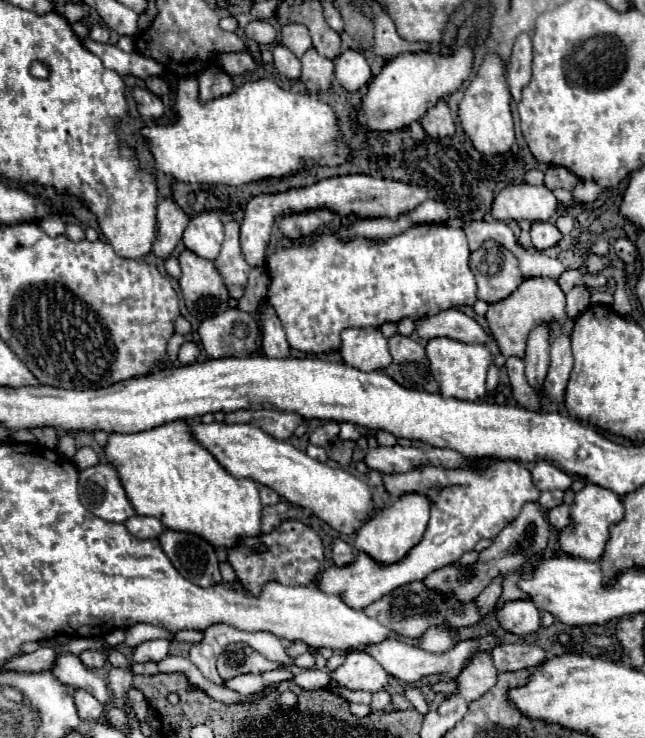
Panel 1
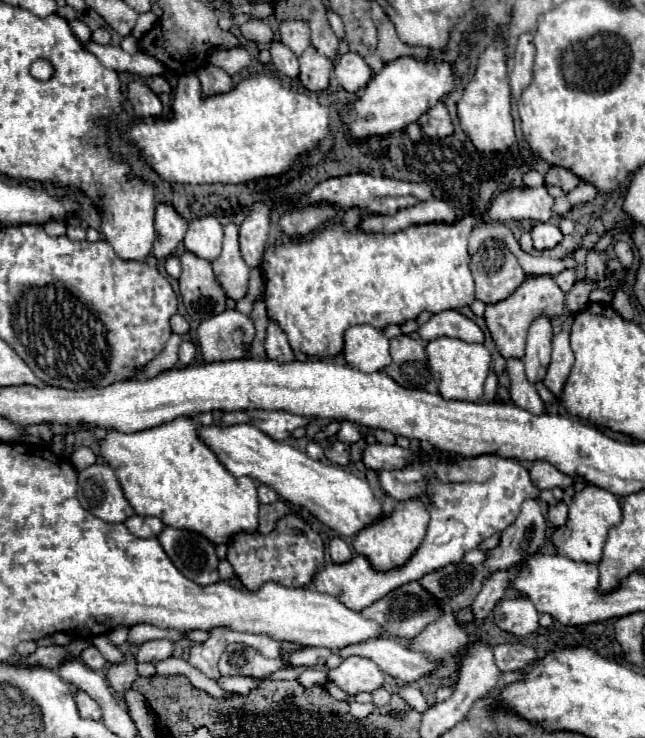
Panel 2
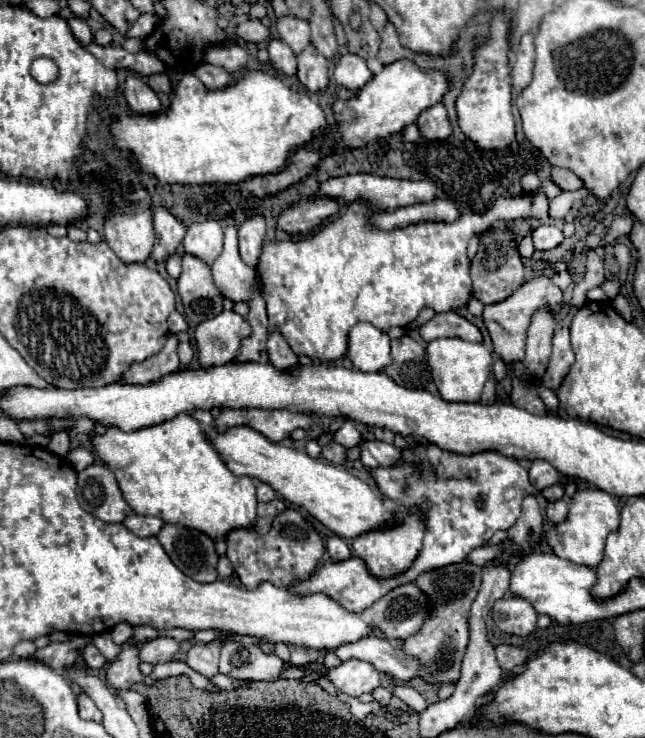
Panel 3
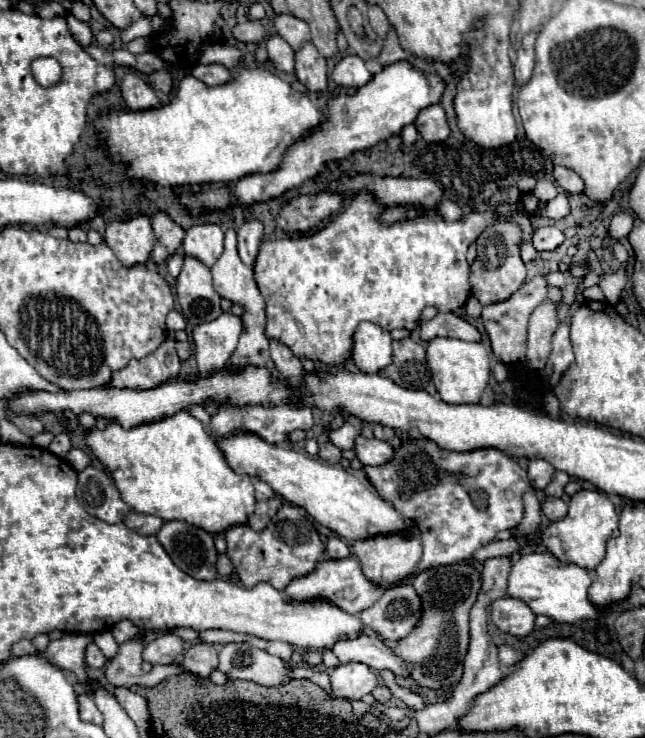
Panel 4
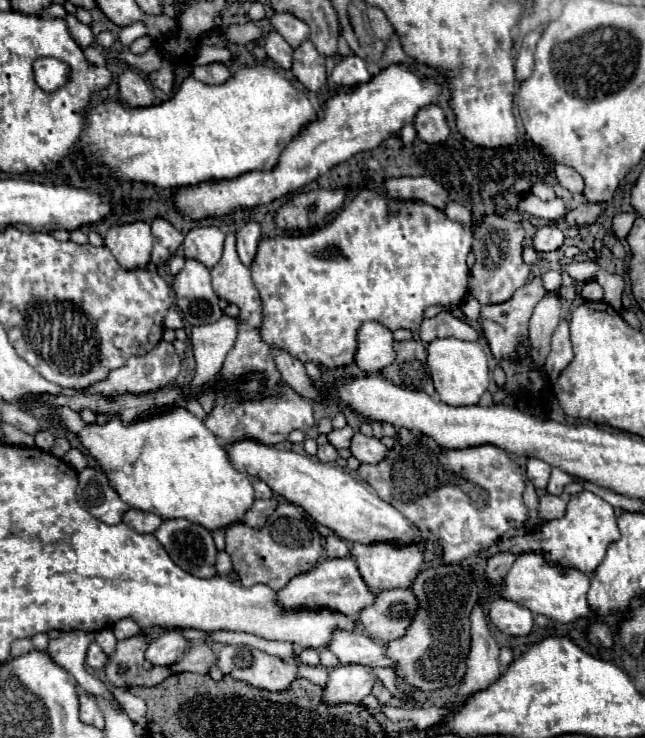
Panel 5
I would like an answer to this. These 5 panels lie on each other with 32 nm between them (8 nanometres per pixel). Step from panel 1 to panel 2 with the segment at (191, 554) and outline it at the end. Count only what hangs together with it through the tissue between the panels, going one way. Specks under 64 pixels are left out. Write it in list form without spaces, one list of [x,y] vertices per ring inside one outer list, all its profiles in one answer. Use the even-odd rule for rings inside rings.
[[[166,526],[164,532],[160,532],[158,540],[168,558],[172,560],[172,564],[186,578],[190,578],[200,586],[220,582],[218,556],[210,540],[206,540],[196,532],[178,530],[170,526]]]

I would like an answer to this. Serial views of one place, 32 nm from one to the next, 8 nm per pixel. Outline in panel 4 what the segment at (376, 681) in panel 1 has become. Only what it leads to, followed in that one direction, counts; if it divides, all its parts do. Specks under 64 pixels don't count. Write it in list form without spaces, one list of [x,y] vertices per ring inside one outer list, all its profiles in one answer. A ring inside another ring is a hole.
[[[346,662],[330,670],[332,696],[360,700],[378,686],[378,674],[362,662]]]

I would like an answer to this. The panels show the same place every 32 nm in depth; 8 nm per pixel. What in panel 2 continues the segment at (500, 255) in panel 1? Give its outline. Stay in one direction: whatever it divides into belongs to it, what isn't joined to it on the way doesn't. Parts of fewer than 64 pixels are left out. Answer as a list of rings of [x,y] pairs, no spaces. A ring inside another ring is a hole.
[[[486,240],[480,246],[470,260],[470,270],[476,282],[476,298],[486,304],[508,298],[526,280],[516,256],[498,240]]]

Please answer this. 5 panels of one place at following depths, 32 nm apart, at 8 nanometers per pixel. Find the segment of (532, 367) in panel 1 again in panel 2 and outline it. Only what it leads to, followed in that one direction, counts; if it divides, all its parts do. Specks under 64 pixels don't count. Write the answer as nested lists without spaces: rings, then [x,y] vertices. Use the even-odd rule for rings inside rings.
[[[538,318],[528,330],[528,342],[526,342],[526,378],[532,384],[538,384],[544,380],[548,364],[550,364],[550,340],[552,340],[552,324],[548,318]]]

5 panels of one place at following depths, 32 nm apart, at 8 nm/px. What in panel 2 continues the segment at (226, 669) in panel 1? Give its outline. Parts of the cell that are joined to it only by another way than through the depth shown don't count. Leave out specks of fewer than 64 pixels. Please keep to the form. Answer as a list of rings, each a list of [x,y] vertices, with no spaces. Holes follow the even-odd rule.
[[[230,644],[218,662],[218,670],[222,676],[266,678],[268,674],[280,670],[282,666],[284,666],[282,660],[270,660],[262,656],[258,650],[244,644]]]

